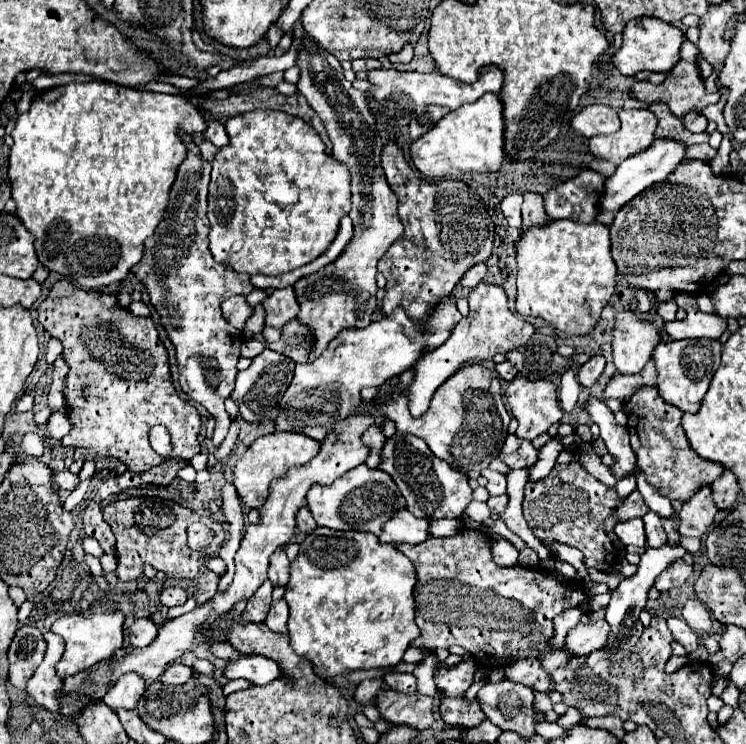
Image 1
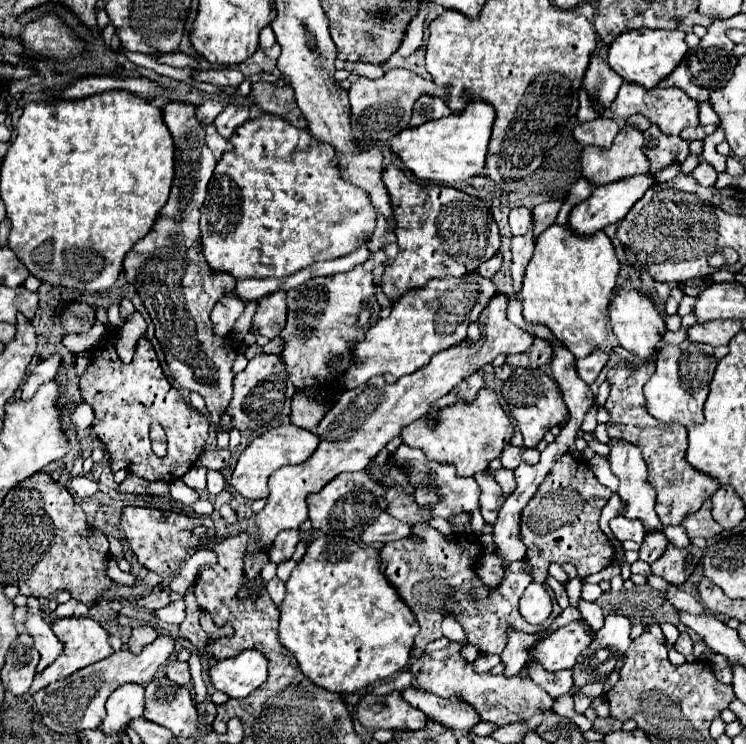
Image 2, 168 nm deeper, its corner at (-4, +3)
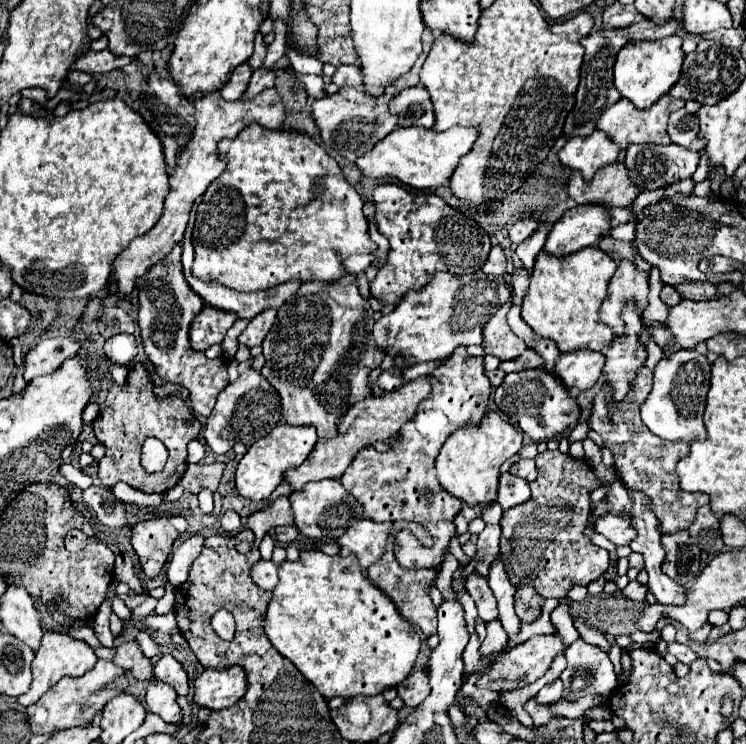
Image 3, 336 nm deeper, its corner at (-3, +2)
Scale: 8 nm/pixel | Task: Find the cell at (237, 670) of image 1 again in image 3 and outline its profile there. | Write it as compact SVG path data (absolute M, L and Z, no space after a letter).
M229 667L223 671L205 669L195 679L193 703L209 711L219 711L235 705L247 691L247 677L241 667Z

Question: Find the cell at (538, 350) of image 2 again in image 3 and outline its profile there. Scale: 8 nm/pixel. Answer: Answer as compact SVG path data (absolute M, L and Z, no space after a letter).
M527 349L521 357L517 359L511 359L511 361L501 361L499 363L499 369L505 371L505 373L513 373L513 371L523 371L523 369L535 369L535 367L541 367L543 365L543 359L533 353L531 349Z

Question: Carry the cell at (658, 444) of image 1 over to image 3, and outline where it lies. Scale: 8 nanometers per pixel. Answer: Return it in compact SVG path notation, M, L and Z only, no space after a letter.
M645 367L639 371L637 381L631 389L631 393L611 409L611 417L607 417L607 395L611 393L611 389L605 385L601 387L601 391L597 393L595 401L593 401L593 411L589 417L589 429L597 431L605 445L611 449L613 453L613 467L615 473L619 475L621 483L625 489L631 491L639 491L645 493L651 499L651 509L655 513L655 517L659 519L659 531L661 533L675 533L675 531L683 531L689 529L691 521L695 519L695 513L701 505L709 503L709 497L703 493L685 493L679 487L679 477L675 473L675 467L679 463L679 459L683 459L687 455L687 443L671 443L671 441L663 441L661 437L655 437L641 421L639 417L639 407L641 403L647 399L649 391L653 385L653 373Z

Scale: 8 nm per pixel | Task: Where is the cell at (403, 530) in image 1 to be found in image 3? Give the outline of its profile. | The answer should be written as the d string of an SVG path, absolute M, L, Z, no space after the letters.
M357 521L343 537L339 537L339 555L347 557L353 553L363 569L371 567L379 557L385 553L387 531L391 523L377 523L377 521Z

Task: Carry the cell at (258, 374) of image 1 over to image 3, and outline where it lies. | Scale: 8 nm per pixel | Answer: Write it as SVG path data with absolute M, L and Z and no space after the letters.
M245 369L235 381L231 381L217 397L213 413L207 417L203 427L203 439L213 453L221 455L233 449L235 443L251 445L265 437L281 421L281 403L275 389L255 369Z

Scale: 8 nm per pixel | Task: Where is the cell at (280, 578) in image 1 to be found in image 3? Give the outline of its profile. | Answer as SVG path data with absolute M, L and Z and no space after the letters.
M285 525L285 527L275 527L273 529L273 535L275 535L275 541L281 543L281 545L289 545L295 541L295 537L299 535L299 531L295 529L295 525Z

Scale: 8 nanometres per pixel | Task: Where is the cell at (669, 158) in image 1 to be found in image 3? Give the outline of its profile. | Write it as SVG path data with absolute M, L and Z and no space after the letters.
M577 205L563 213L543 245L543 253L565 257L583 247L593 247L609 231L609 213L603 205Z

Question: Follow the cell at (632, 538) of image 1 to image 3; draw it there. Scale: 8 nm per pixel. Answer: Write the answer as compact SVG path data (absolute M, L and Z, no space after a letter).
M605 515L595 523L595 531L605 535L617 547L629 545L635 539L635 529L631 527L629 515Z

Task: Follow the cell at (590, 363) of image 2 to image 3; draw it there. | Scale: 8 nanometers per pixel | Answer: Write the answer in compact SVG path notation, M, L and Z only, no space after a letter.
M575 351L565 353L555 361L555 377L571 391L591 389L603 369L603 353L599 351Z

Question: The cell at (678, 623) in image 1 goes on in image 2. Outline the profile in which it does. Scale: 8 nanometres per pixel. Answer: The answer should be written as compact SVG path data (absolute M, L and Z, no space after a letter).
M682 632L682 634L678 636L678 642L674 644L674 648L676 648L680 654L688 656L688 654L692 652L692 648L694 648L694 642L692 642L692 638L690 638L686 632Z

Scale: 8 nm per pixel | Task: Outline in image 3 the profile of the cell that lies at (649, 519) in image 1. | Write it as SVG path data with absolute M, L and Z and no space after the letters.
M631 553L629 555L629 571L627 571L627 577L633 581L641 569L643 569L643 557L639 553Z

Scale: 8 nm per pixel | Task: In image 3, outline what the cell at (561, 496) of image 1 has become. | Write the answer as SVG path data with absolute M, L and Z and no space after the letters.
M543 451L535 457L537 479L531 483L533 497L517 507L511 507L503 513L501 521L501 557L509 569L509 581L517 587L519 583L533 585L535 591L549 599L563 599L573 585L589 585L599 579L609 567L609 555L605 549L593 545L583 537L583 529L589 517L589 495L599 487L597 477L583 459L573 459L561 451Z

